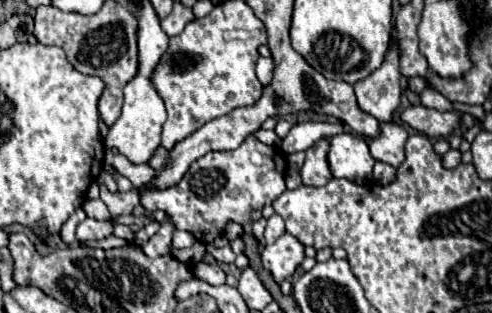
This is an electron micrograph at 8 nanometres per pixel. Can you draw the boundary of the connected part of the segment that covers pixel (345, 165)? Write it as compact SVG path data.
M337 134L329 138L327 162L335 178L345 178L355 184L371 182L375 158L369 152L367 140L357 134Z

